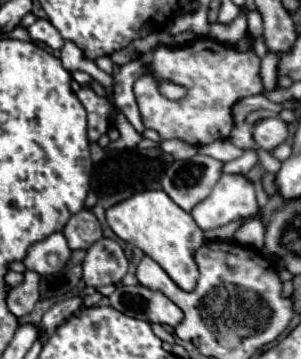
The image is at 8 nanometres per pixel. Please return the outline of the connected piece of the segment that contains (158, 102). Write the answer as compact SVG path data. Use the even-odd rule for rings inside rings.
M202 38L193 45L181 47L159 46L149 61L150 71L134 83L143 125L155 129L161 139L181 139L191 145L207 145L215 139L227 139L233 129L231 107L249 95L263 91L259 77L259 57L255 51L237 51L237 48L218 43L211 38ZM161 79L187 87L187 97L181 101L165 99L158 89Z

